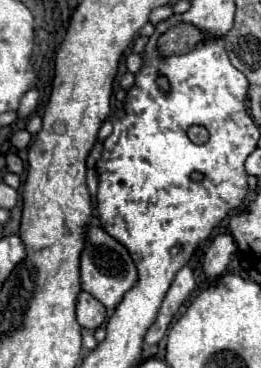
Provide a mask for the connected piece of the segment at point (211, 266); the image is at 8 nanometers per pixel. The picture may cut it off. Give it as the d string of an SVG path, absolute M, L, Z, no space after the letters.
M231 234L217 236L203 256L203 272L211 278L221 276L227 270L227 264L235 250L237 250L237 246L235 246L235 240Z

